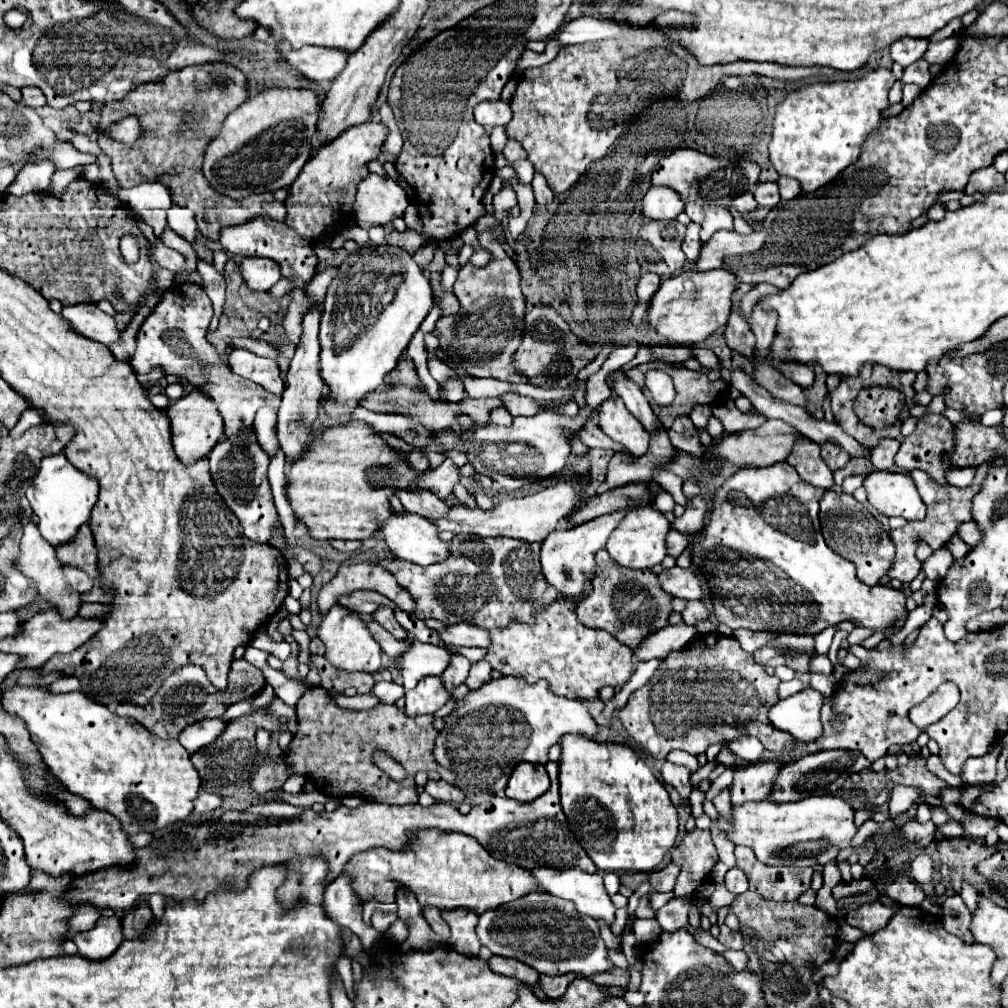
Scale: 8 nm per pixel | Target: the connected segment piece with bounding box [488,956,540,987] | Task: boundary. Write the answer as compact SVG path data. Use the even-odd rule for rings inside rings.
M492 956L492 958L488 960L488 964L490 964L490 968L492 968L494 972L504 974L504 976L514 976L514 978L518 978L518 980L522 980L522 982L528 982L528 985L531 987L536 987L538 976L540 976L534 968L522 964L522 962L514 960L514 958Z

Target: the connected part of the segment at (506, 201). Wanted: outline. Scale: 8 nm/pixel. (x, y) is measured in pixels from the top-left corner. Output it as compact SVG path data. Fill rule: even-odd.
M502 182L500 192L494 196L494 218L504 220L510 206L516 206L516 194L514 194L514 188L510 186L510 182Z

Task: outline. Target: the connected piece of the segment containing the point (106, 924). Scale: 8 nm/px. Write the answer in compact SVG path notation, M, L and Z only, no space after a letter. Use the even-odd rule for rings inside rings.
M100 916L90 932L80 932L72 940L78 946L80 956L88 960L104 960L106 956L114 954L120 942L124 940L120 918Z

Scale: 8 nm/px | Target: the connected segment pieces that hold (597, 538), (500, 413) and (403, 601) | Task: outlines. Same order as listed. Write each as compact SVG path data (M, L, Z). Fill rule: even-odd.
M618 510L618 512L612 512L612 514L598 516L590 522L576 526L576 528L554 530L552 534L548 534L548 538L542 542L542 572L544 572L546 580L560 594L568 594L568 596L582 594L584 584L590 582L594 578L594 572L596 572L594 554L606 546L610 532L618 526L618 522L622 522L624 514L626 514L626 510ZM566 572L570 574L570 578L566 578Z
M499 407L496 408L496 410L492 410L492 414L490 414L490 419L495 424L510 426L510 424L512 424L513 417L505 408Z
M362 562L362 564L342 564L338 574L326 582L318 592L318 612L324 616L330 606L338 602L340 596L348 596L354 590L376 590L386 598L394 600L402 610L414 614L414 600L408 590L398 586L394 574L380 564Z

